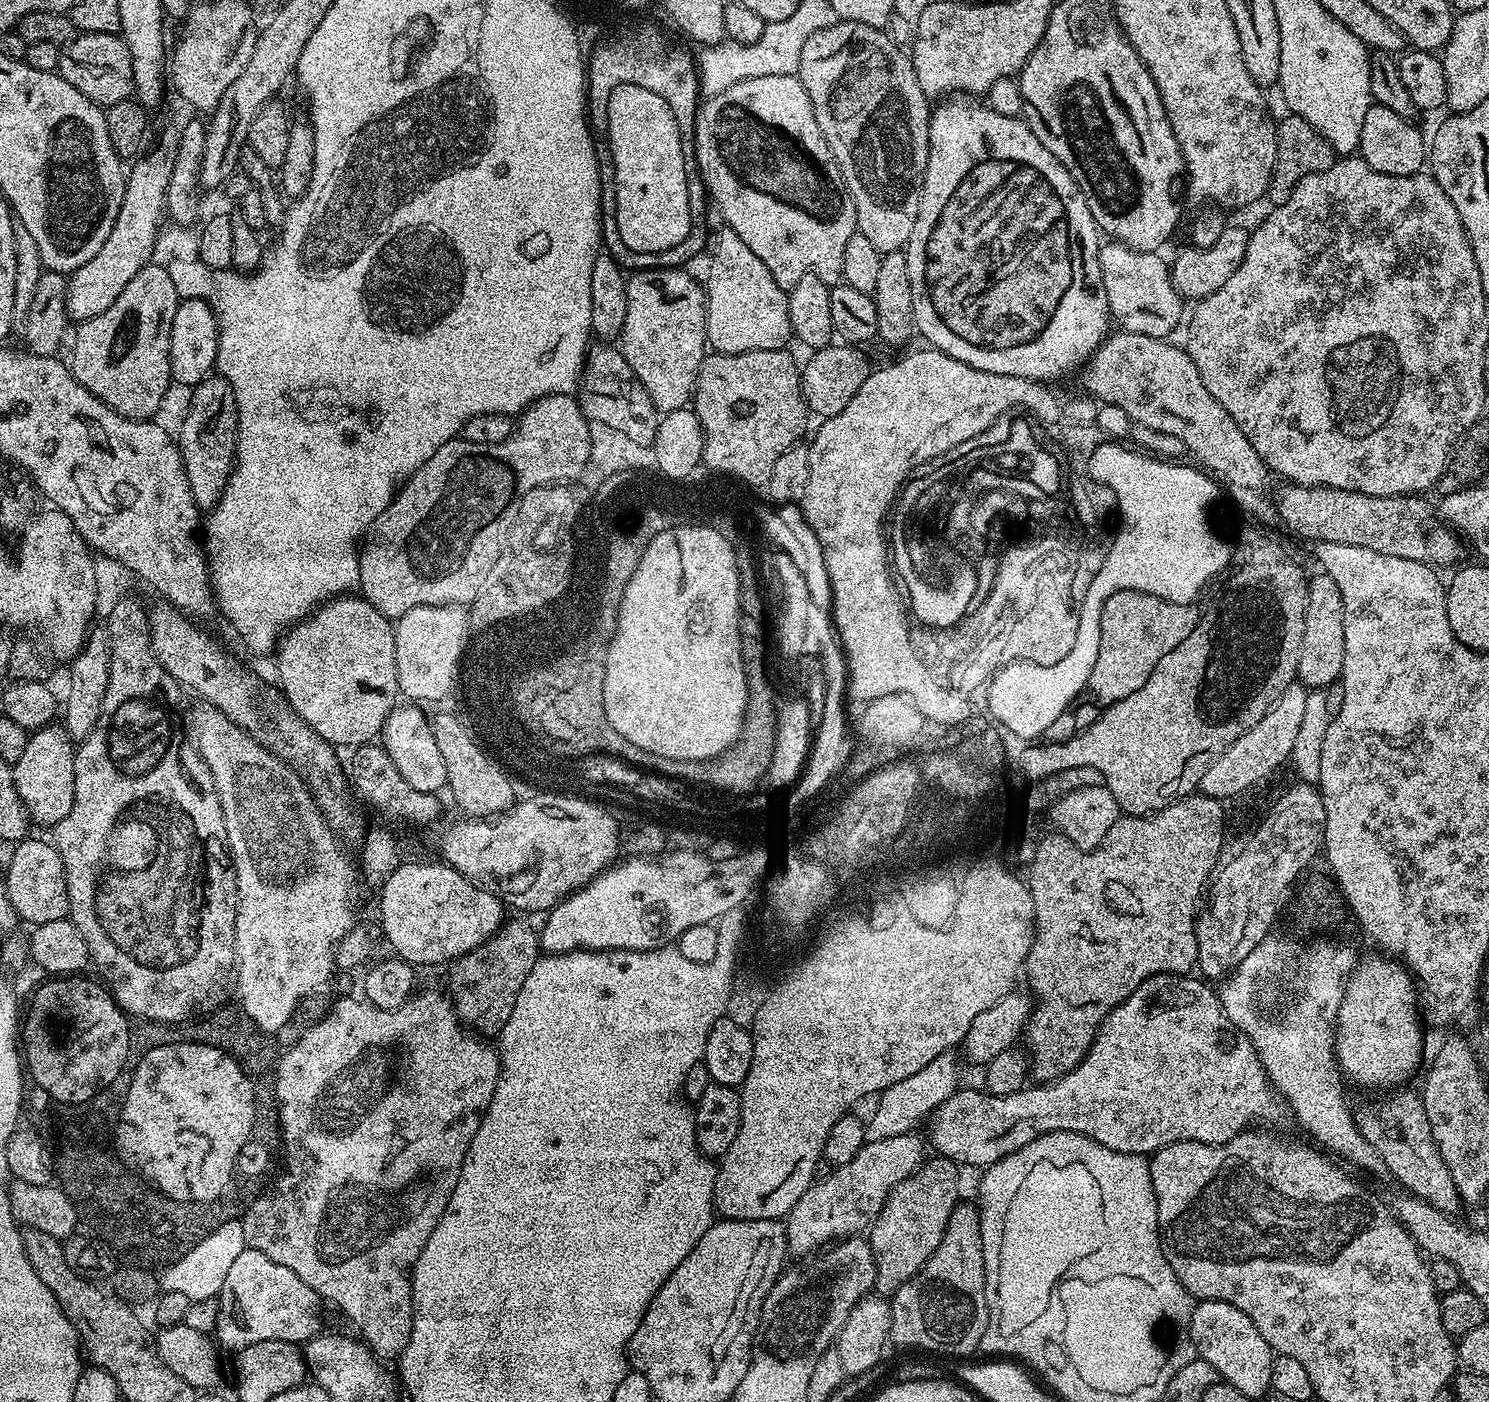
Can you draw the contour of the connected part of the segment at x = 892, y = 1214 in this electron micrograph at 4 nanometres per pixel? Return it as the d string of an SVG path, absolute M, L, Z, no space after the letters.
M936 1154L933 1157L933 1160L932 1157L925 1159L917 1172L892 1188L867 1233L866 1239L876 1263L874 1288L881 1297L891 1298L905 1282L918 1275L922 1266L926 1266L934 1250L938 1250L942 1234L946 1234L954 1206L961 1203L961 1169L944 1156Z

